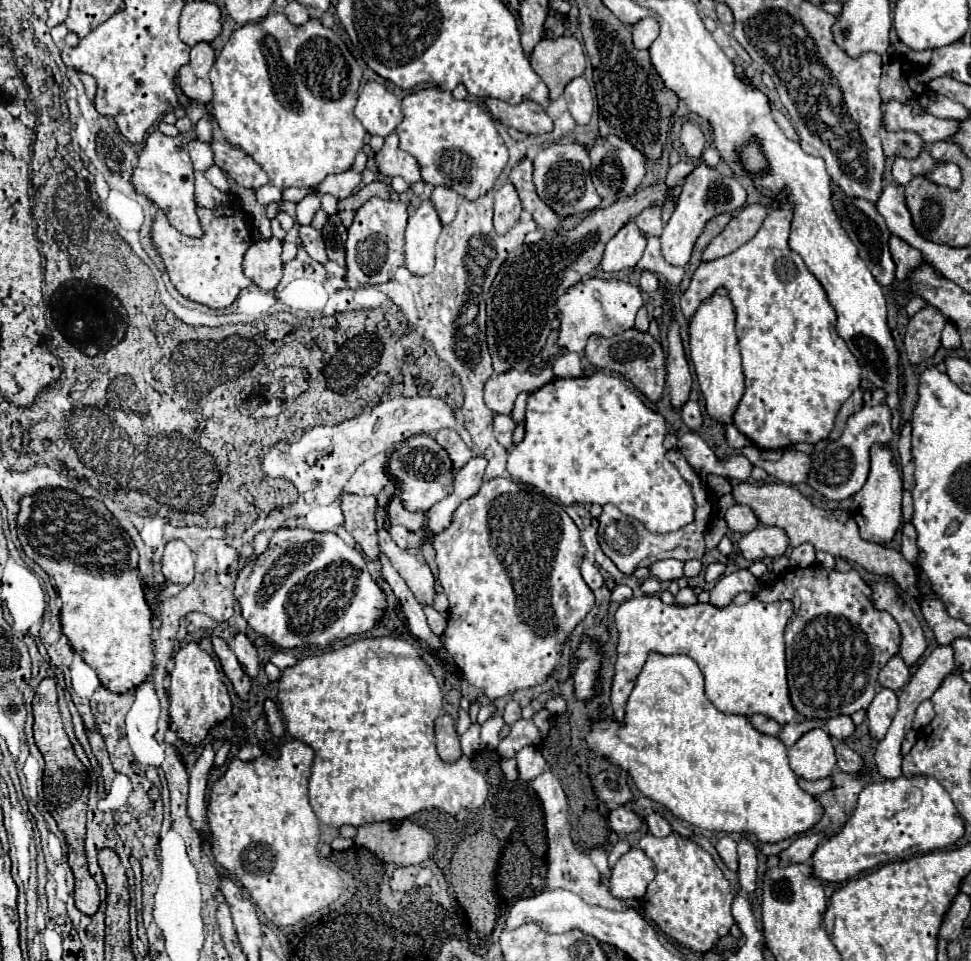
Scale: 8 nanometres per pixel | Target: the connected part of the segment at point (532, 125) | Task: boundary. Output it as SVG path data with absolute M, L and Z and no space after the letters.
M486 98L484 104L504 126L512 126L526 134L546 134L552 130L552 120L546 116L544 108L532 100L512 106L496 98Z

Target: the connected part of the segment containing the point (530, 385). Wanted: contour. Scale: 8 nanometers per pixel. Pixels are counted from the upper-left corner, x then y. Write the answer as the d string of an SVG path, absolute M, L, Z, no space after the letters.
M544 368L538 374L518 370L510 370L508 374L494 374L484 386L484 402L496 414L510 414L520 392L536 392L542 384L552 380L552 368Z

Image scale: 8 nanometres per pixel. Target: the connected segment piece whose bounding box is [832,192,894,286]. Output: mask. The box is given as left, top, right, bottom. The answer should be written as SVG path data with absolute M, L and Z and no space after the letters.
M834 194L832 196L836 214L840 224L844 226L844 230L848 232L850 240L858 246L860 258L868 264L868 268L872 270L874 278L882 284L888 286L894 280L894 262L890 258L890 250L888 250L888 238L890 238L890 230L886 228L884 218L878 214L878 210L872 206L872 202L864 202L860 198L848 198L846 194Z

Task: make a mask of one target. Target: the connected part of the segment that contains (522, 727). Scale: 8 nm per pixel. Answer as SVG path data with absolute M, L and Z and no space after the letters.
M518 720L516 724L512 724L510 734L500 740L498 752L502 758L514 758L524 746L534 746L540 740L540 732L532 720Z

